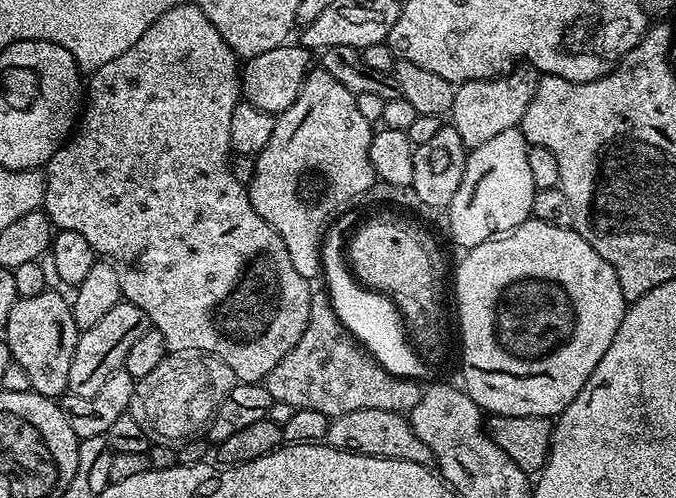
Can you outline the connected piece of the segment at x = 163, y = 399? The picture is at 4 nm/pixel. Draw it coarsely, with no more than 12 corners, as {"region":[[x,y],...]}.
{"region":[[169,352],[127,412],[149,441],[207,429],[235,383],[209,352]]}

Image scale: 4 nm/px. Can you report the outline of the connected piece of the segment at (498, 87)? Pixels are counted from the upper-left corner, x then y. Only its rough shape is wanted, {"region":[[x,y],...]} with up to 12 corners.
{"region":[[531,66],[456,85],[450,124],[465,148],[517,127]]}

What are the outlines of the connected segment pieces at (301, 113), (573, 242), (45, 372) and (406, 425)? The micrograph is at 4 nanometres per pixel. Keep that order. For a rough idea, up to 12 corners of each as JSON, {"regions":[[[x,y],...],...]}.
{"regions":[[[312,70],[255,157],[250,202],[294,270],[377,183],[373,121]],[[531,218],[456,268],[464,391],[559,416],[622,326],[618,274]],[[19,297],[2,336],[32,391],[68,392],[80,340],[69,297]],[[350,410],[328,421],[331,448],[431,465],[407,415]]]}

